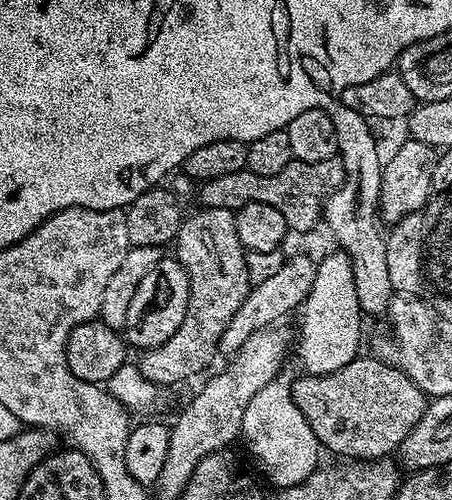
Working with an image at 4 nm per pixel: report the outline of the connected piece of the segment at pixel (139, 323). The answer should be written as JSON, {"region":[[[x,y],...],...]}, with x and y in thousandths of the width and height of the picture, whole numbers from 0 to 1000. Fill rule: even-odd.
{"region":[[[365,510],[303,566],[303,582],[285,606],[285,630],[277,630],[277,654],[270,664],[283,692],[308,696],[308,702],[356,694],[396,660],[414,628],[414,608],[423,588],[423,554],[405,528],[385,512]]]}

